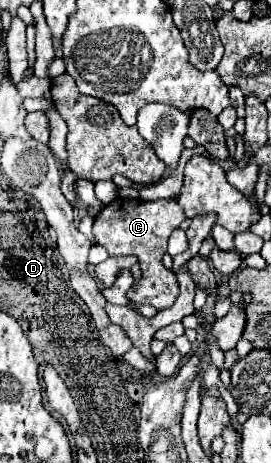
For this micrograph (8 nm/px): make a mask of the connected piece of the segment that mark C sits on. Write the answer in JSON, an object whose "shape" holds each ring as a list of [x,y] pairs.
{"shape":[[[122,197],[104,205],[102,211],[94,217],[94,227],[92,227],[94,239],[108,251],[110,257],[114,255],[138,257],[142,277],[140,281],[134,281],[134,285],[128,289],[126,297],[130,301],[152,305],[158,311],[174,305],[178,297],[178,283],[174,281],[174,273],[162,265],[162,255],[166,253],[166,243],[170,233],[178,229],[184,219],[186,217],[182,213],[182,207],[176,201],[166,201],[166,199],[142,201],[142,199],[122,199]]]}

